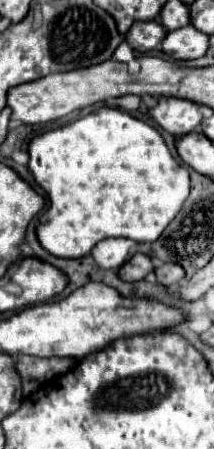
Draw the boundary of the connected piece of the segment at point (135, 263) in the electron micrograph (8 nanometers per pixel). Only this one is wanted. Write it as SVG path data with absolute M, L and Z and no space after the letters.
M135 254L121 266L119 276L125 282L139 282L147 274L151 274L153 270L155 270L155 266L153 266L153 262L151 262L151 258L147 254Z

